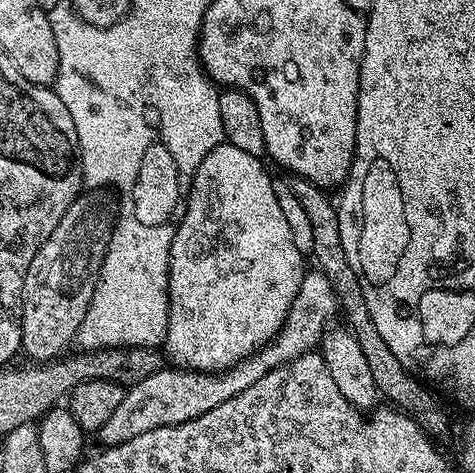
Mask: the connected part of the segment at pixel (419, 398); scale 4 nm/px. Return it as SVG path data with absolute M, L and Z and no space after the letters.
M290 175L286 184L295 198L302 203L303 210L306 211L314 237L314 245L310 255L315 258L318 271L324 274L331 284L333 293L336 294L339 312L341 318L344 318L342 321L361 345L378 393L384 399L386 397L388 403L413 417L430 437L438 438L437 436L445 435L449 430L449 420L446 414L438 408L438 402L427 392L425 388L427 386L422 381L417 382L412 377L414 375L402 366L395 354L391 353L387 344L383 342L383 338L380 337L379 330L371 321L370 310L367 308L359 278L356 277L355 270L347 261L346 250L343 248L343 242L339 235L339 220L334 201L329 200L328 196L330 195L324 189L301 176Z

